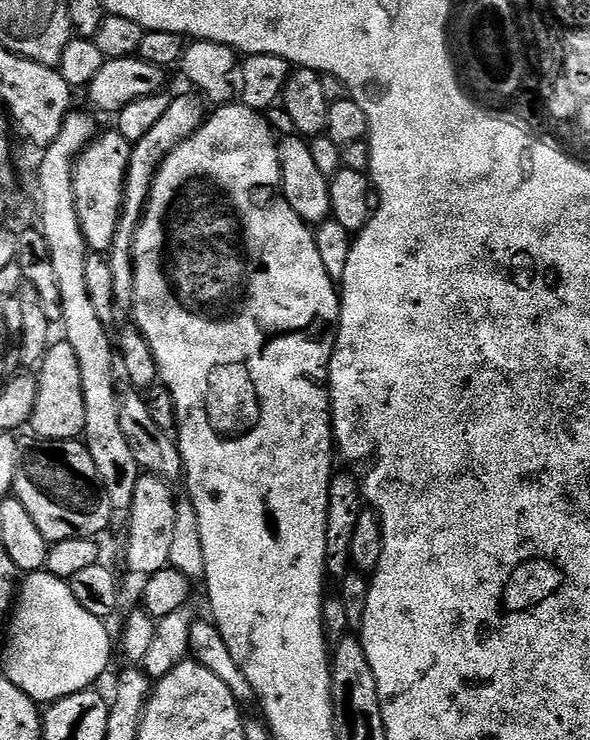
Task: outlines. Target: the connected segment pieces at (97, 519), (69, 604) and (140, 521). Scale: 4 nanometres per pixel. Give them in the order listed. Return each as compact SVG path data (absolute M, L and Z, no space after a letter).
M83 439L75 440L40 440L32 449L25 451L20 458L15 499L26 506L30 518L34 518L34 526L42 530L42 534L52 543L66 542L70 538L86 538L91 540L99 537L99 532L108 528L114 517L114 509L110 502L110 494L98 474L98 466L94 466L94 458L90 458L90 450Z
M48 571L30 572L23 577L14 601L14 611L7 625L8 645L4 648L4 668L2 674L18 690L22 690L31 700L47 706L70 694L89 691L95 680L104 676L108 663L114 656L114 636L108 633L109 625L100 620L90 610L82 610L82 602L74 598L67 580L60 580Z
M151 474L141 475L135 487L132 506L128 511L130 534L126 540L126 562L129 568L142 576L149 576L170 563L170 552L176 532L178 500L167 481Z

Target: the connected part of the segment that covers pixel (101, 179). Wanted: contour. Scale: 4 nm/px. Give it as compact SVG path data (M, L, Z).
M118 130L101 131L88 151L76 161L72 169L72 185L80 226L89 249L104 254L111 249L116 231L120 229L122 213L126 208L126 185L131 162L133 141L127 140Z

